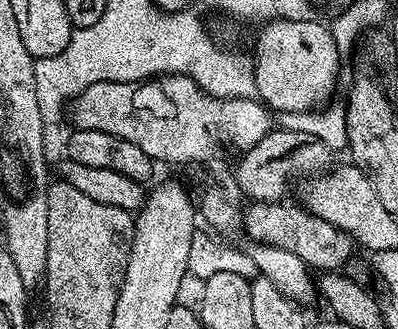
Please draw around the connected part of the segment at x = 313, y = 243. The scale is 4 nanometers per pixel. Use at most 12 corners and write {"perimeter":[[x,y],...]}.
{"perimeter":[[248,203],[245,232],[339,270],[353,241],[298,203]]}

